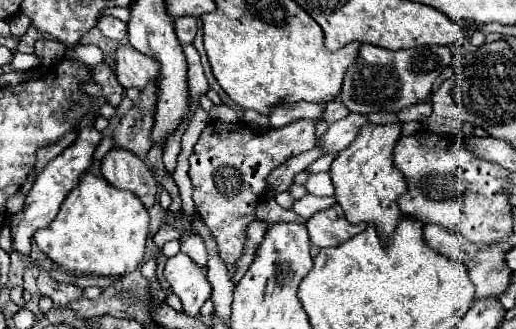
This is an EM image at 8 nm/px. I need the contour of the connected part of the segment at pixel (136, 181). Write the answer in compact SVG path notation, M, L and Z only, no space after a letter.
M115 148L101 160L103 178L119 190L133 192L145 208L151 208L157 200L157 180L147 164L133 152Z

